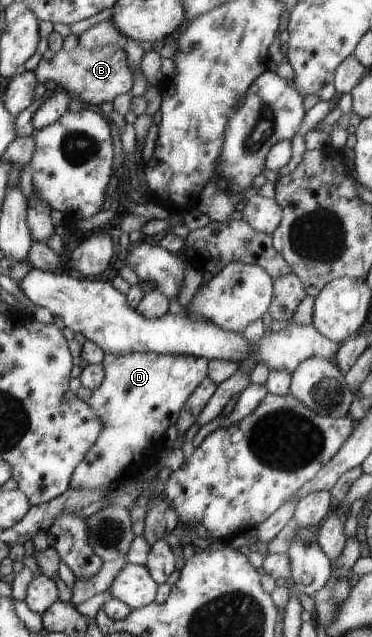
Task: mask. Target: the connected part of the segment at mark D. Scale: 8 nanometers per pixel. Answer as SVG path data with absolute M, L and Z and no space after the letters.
M107 353L101 362L104 367L104 382L93 391L89 407L103 420L103 431L94 446L73 472L70 489L107 489L115 480L138 479L139 472L154 469L160 459L160 449L167 428L175 425L186 399L197 386L208 378L208 364L205 358L182 355L157 355L134 353L129 355Z

